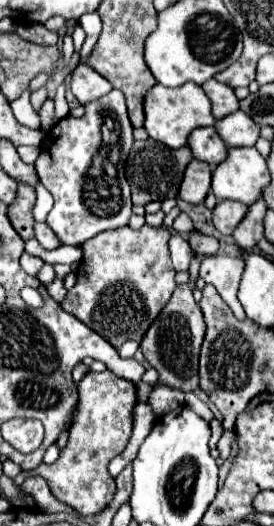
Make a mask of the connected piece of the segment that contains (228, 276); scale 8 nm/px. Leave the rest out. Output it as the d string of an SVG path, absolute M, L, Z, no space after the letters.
M206 256L202 260L199 270L200 278L206 284L212 284L220 296L222 296L224 282L226 282L226 296L222 296L222 300L232 308L232 312L238 320L246 318L244 308L236 298L242 272L244 272L244 260L242 258L228 258L228 256Z

